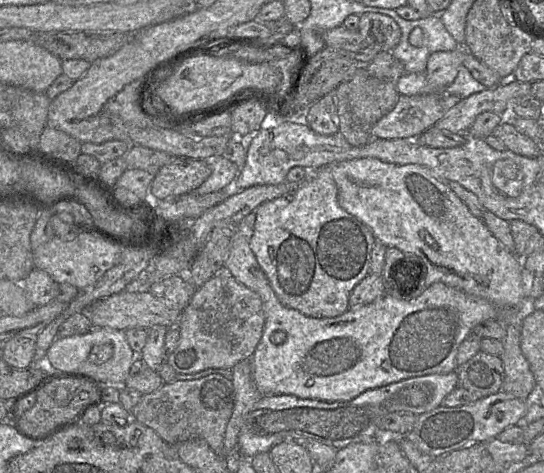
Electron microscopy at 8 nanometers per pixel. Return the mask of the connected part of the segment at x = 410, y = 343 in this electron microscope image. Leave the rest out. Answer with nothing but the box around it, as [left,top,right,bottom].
[225,229,498,402]

